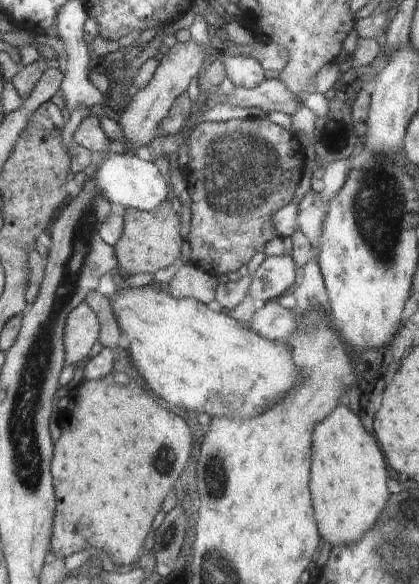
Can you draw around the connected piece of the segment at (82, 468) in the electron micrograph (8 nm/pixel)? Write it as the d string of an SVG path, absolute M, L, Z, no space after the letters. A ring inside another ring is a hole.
M116 350L117 359L114 371L110 375L106 375L103 379L86 379L81 385L70 390L67 397L69 402L67 406L61 410L59 415L59 424L62 428L62 436L58 440L56 446L66 446L66 448L56 448L56 460L52 460L52 476L56 478L56 496L60 496L60 512L56 512L55 516L55 528L56 534L52 535L52 552L58 556L70 556L70 554L76 554L76 532L78 534L84 534L86 538L86 544L84 547L90 546L90 548L97 548L106 552L115 562L116 566L122 567L123 564L130 564L134 562L134 558L140 556L142 552L142 544L146 540L146 536L150 534L150 528L152 528L152 522L156 518L156 514L160 512L160 506L164 502L164 498L168 496L168 492L172 490L176 478L180 476L180 472L184 470L186 462L190 458L190 450L192 450L192 434L190 434L190 428L188 424L184 422L184 418L180 418L178 414L170 412L168 408L164 408L162 404L158 404L146 390L144 386L140 386L140 382L136 382L136 374L127 372L128 382L120 383L120 354L122 350Z

